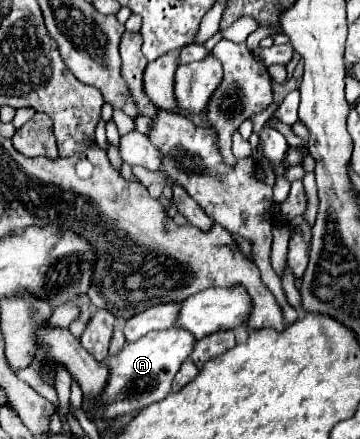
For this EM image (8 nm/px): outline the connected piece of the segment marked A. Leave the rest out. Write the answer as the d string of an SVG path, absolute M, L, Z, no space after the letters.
M171 326L169 330L149 332L141 340L127 342L117 356L107 356L103 364L109 370L109 380L99 394L83 396L81 408L85 410L91 422L95 420L113 420L117 416L141 410L153 402L163 400L171 392L173 376L179 366L187 360L195 346L195 338L187 330Z

